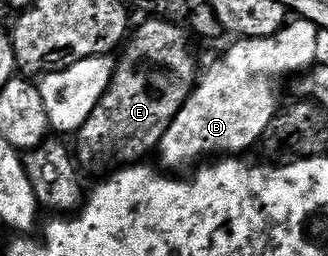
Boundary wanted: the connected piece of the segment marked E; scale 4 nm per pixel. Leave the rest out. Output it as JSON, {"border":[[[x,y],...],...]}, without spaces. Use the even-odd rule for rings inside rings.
{"border":[[[146,18],[132,32],[131,39],[134,43],[128,44],[129,59],[116,64],[113,80],[109,82],[109,88],[103,93],[103,97],[95,105],[91,117],[87,117],[85,124],[75,133],[77,147],[75,143],[75,159],[82,168],[85,167],[105,167],[121,151],[121,163],[133,165],[144,155],[149,155],[158,150],[161,146],[163,133],[175,121],[179,109],[185,105],[189,95],[199,78],[197,71],[197,59],[193,56],[193,51],[189,48],[190,36],[185,28],[169,22],[167,19]]]}

